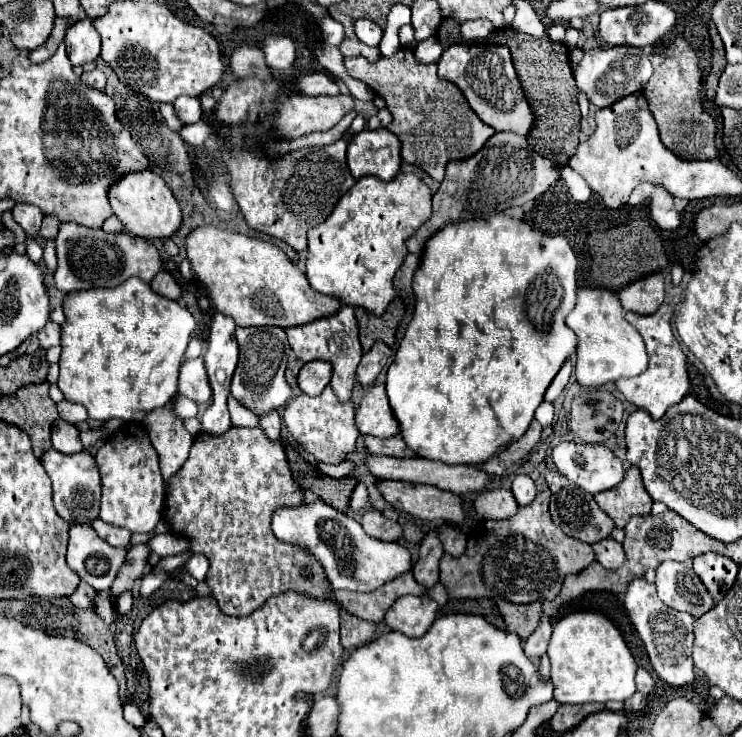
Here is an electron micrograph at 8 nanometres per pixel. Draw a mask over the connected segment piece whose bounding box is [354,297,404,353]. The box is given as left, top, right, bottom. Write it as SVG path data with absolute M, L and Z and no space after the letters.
M396 297L384 315L376 317L372 315L370 311L358 307L356 311L356 319L358 319L358 327L360 327L360 343L362 343L362 349L364 353L370 351L370 347L376 343L376 341L384 341L388 345L394 345L394 337L396 337L396 329L398 329L398 323L402 321L402 315L404 315L404 303L400 297Z

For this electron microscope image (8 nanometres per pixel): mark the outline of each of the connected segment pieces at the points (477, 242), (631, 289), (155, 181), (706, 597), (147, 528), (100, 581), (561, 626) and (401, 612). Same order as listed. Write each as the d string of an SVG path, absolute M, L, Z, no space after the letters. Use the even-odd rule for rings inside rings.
M502 213L488 221L450 223L426 243L422 267L414 275L414 317L386 377L400 435L418 457L480 465L526 433L548 385L576 349L576 335L564 323L576 305L576 267L576 255L564 237L546 237ZM530 305L538 305L536 319Z
M660 273L648 275L626 285L618 293L622 307L640 315L652 315L664 301L664 277Z
M142 171L122 177L110 189L110 205L114 215L124 223L126 231L142 239L170 239L182 225L182 209L170 187L158 173Z
M664 561L656 569L656 589L658 597L672 609L690 611L694 619L702 617L710 607L714 607L714 599L698 575L694 575L692 561Z
M124 423L116 433L112 433L96 453L96 463L102 477L102 499L100 499L100 519L118 527L126 527L130 533L150 533L162 517L164 499L164 479L158 467L158 453L154 451L146 431L138 423Z
M72 525L70 527L70 543L68 543L68 553L66 553L66 561L70 565L72 571L76 571L80 575L80 579L84 583L88 583L94 589L110 589L110 583L114 581L114 575L118 573L118 567L124 563L126 553L130 551L132 545L136 543L146 543L146 539L150 539L150 535L132 535L132 541L128 547L112 547L108 545L104 539L98 537L98 533L90 527L90 525Z
M578 610L562 617L552 631L548 645L552 667L554 699L568 705L584 705L592 701L626 701L634 695L634 675L638 669L620 631L610 619L597 611Z
M404 595L386 613L386 625L408 637L422 637L436 619L438 603L434 599Z

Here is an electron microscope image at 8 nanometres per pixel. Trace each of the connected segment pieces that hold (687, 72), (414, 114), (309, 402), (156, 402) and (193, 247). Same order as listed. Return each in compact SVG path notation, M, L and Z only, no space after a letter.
M672 45L666 49L652 49L650 61L654 65L654 75L644 87L644 97L648 99L648 107L658 123L658 131L662 137L662 143L678 157L682 159L716 159L718 149L714 143L716 137L716 121L712 119L710 113L704 111L702 107L702 97L700 97L700 69L698 69L698 59L690 51Z
M400 47L390 59L380 57L378 63L370 63L364 57L346 59L346 69L356 79L364 81L376 95L386 99L386 109L392 113L388 129L398 135L402 143L402 159L420 167L438 183L444 179L448 161L474 155L494 135L494 129L470 111L462 91L458 91L454 83L442 81L436 75L436 65L418 65L414 53L406 47Z
M326 387L320 395L310 397L310 395L300 395L292 399L286 409L284 409L284 423L292 437L300 443L300 447L314 455L322 463L342 463L346 453L352 453L356 449L356 439L360 433L356 431L354 425L354 405L352 401L340 403L338 397L334 395L332 387Z
M130 277L112 289L68 293L64 297L64 313L66 321L60 325L62 355L58 387L68 401L84 405L90 419L108 421L118 417L124 421L142 421L150 411L164 407L176 395L178 369L196 327L190 311L178 301L158 295L142 279Z
M198 227L186 239L188 259L196 277L208 287L214 307L232 317L238 327L306 325L320 317L334 315L340 301L316 293L306 275L288 259L288 255L258 237L248 237L218 227Z

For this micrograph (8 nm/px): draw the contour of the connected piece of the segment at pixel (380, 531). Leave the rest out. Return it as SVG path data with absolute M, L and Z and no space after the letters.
M374 507L366 509L366 513L362 515L362 521L360 521L360 523L362 523L364 531L366 531L370 537L374 537L374 539L398 541L398 539L402 537L402 527L400 527L396 521L384 517L382 511L378 511L378 509L374 509Z

